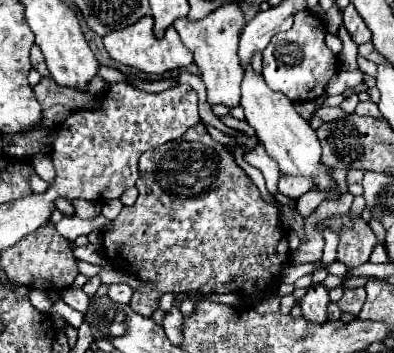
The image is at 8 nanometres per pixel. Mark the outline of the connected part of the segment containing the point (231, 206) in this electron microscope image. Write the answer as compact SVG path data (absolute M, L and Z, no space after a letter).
M203 122L189 128L181 140L147 150L139 160L139 174L137 202L123 208L111 226L103 230L105 260L139 280L137 294L129 302L137 314L151 318L165 292L239 292L251 298L275 294L279 288L277 278L291 262L289 236L279 226L279 208L261 196L251 178L235 164L233 154L209 136Z

